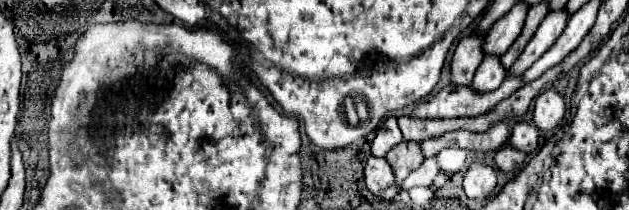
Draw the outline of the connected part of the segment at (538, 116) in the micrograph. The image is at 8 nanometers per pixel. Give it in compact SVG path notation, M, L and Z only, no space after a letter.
M545 90L535 100L533 110L533 122L541 132L551 132L559 126L559 122L565 116L565 100L557 90Z

